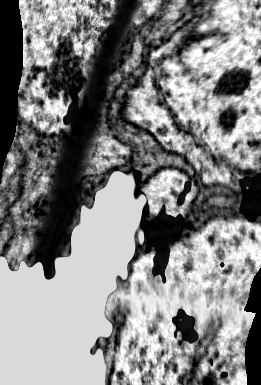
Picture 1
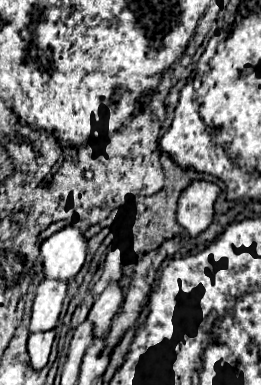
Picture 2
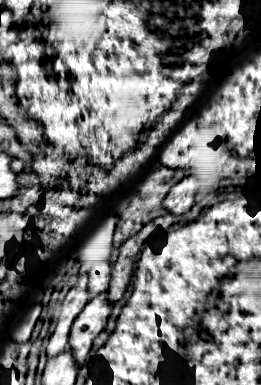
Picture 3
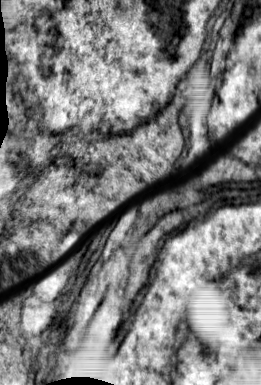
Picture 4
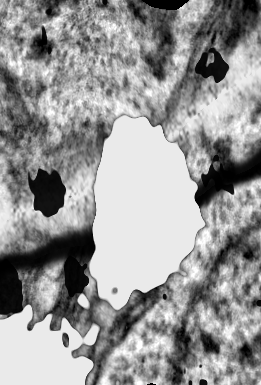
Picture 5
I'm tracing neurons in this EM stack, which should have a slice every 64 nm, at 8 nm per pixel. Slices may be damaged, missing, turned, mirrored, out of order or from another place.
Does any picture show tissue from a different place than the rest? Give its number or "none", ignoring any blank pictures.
none

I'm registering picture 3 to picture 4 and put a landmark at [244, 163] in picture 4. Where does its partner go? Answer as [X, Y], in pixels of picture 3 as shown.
[239, 159]

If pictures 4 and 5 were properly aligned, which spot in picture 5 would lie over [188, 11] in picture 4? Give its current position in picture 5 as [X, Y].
[172, 28]

